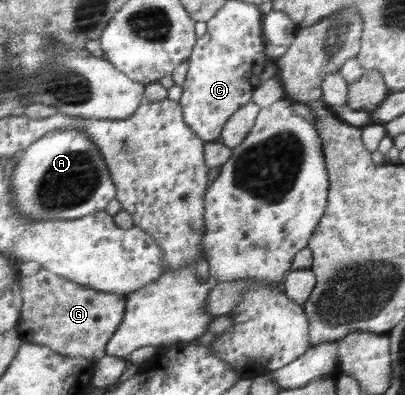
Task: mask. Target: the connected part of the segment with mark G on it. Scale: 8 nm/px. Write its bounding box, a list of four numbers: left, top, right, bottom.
[17,268,127,362]

